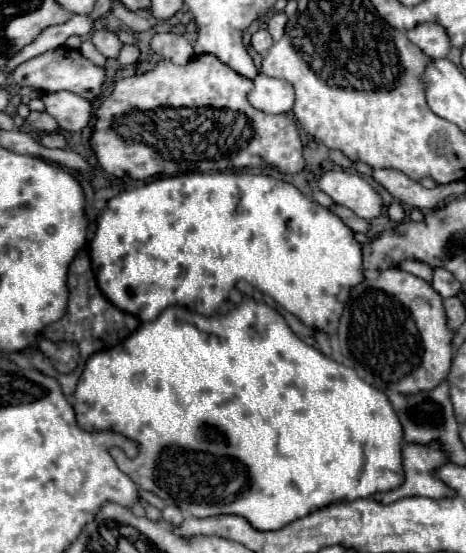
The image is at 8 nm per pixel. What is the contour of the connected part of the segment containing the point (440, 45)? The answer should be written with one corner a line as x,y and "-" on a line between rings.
422,23
414,29
410,29
406,35
414,45
418,45
432,59
446,57
450,51
450,39
446,37
446,31
440,25

